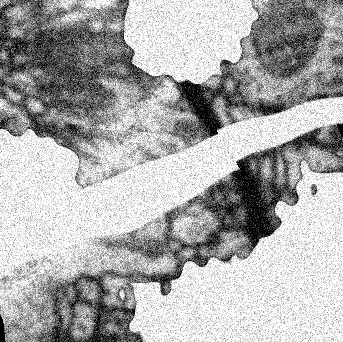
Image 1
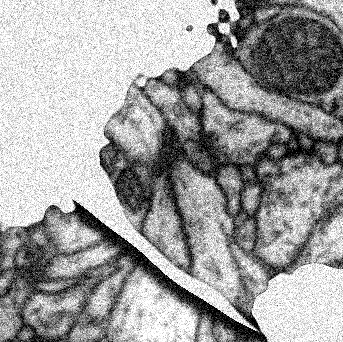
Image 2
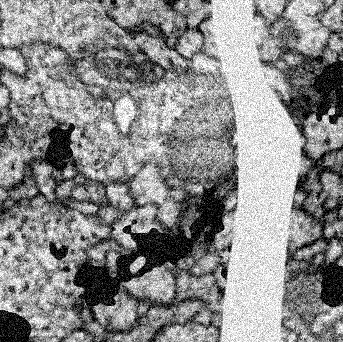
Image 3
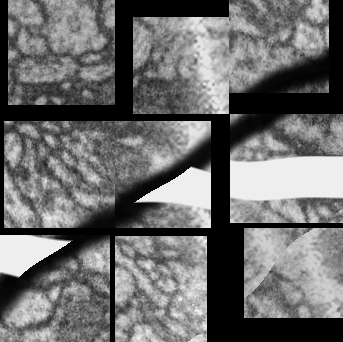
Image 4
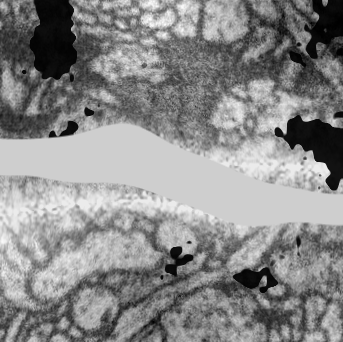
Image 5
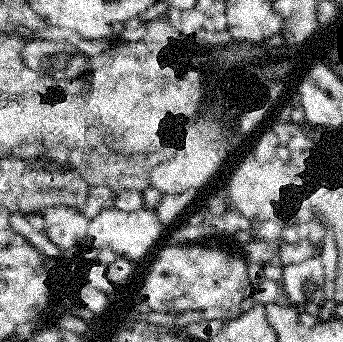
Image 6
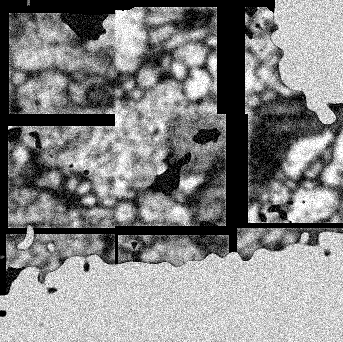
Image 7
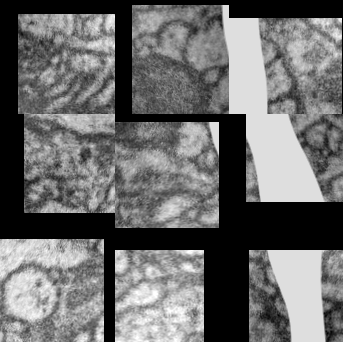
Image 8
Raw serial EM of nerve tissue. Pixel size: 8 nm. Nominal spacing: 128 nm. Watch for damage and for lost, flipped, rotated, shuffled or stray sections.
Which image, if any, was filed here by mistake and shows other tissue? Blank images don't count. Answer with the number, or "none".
2

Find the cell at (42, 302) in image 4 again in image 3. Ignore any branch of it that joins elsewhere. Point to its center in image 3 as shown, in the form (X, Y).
(116, 311)

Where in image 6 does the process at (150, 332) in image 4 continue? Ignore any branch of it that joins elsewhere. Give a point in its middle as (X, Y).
(171, 277)

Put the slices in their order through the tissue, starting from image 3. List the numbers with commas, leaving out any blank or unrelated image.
3, 7, 6, 5, 8, 1, 4

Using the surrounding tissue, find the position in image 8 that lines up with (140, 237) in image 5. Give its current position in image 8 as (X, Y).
(89, 245)

